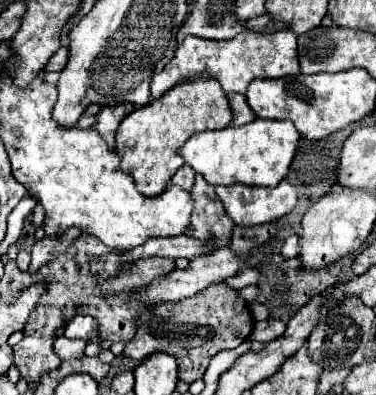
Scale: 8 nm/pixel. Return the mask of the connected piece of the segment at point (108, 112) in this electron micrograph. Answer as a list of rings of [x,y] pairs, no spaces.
[[[124,103],[124,105],[114,105],[114,107],[104,107],[98,117],[96,117],[96,129],[100,131],[102,139],[108,143],[110,149],[114,149],[114,135],[116,135],[116,129],[120,125],[120,121],[132,113],[136,107],[132,103]]]

